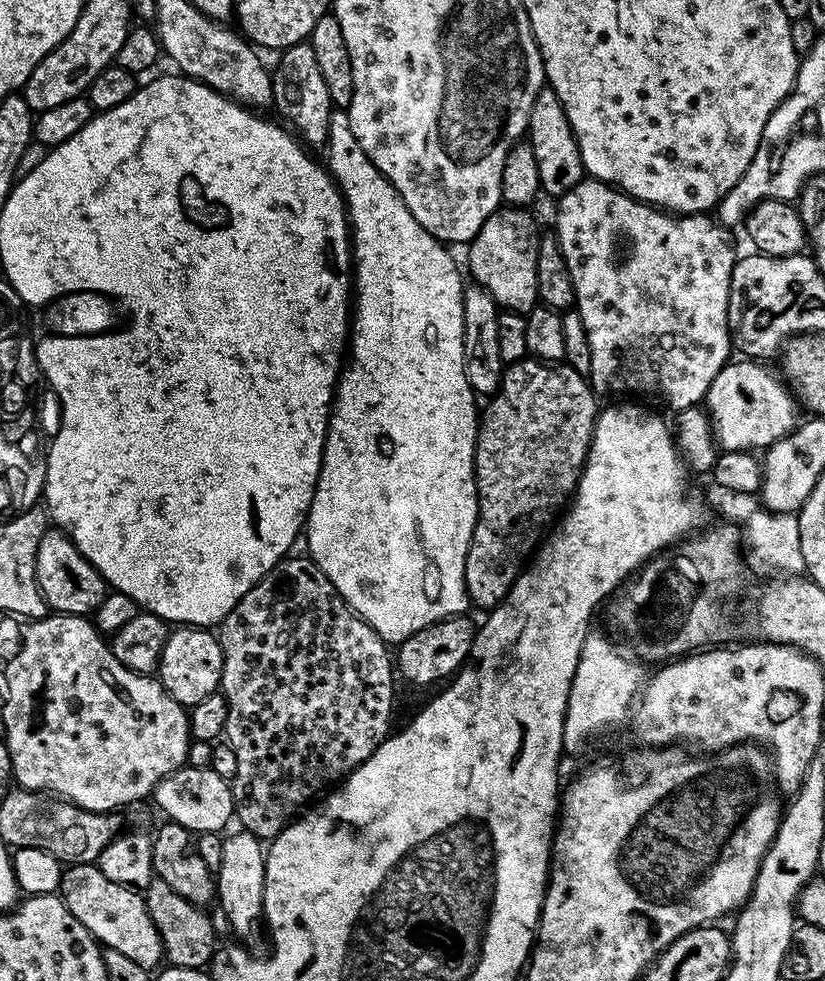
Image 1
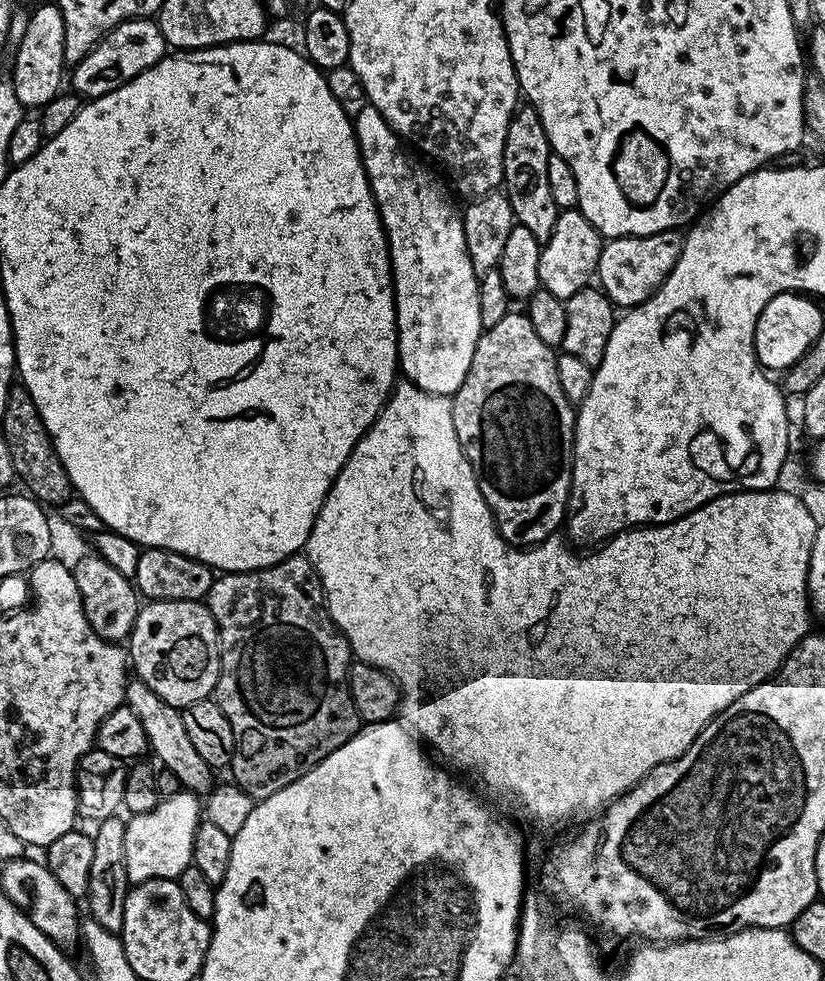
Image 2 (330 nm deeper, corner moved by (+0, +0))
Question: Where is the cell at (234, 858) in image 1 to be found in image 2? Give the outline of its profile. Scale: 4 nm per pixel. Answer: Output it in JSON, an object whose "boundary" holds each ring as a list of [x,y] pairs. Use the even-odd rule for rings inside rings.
{"boundary":[[[138,678],[128,681],[128,689],[124,695],[126,706],[138,714],[142,726],[146,730],[148,746],[151,755],[156,755],[164,763],[164,768],[177,780],[181,789],[197,794],[208,794],[214,787],[214,769],[202,759],[202,754],[190,742],[190,737],[186,735],[186,722],[182,722],[181,709],[175,708],[173,704],[167,704],[146,682]]]}

